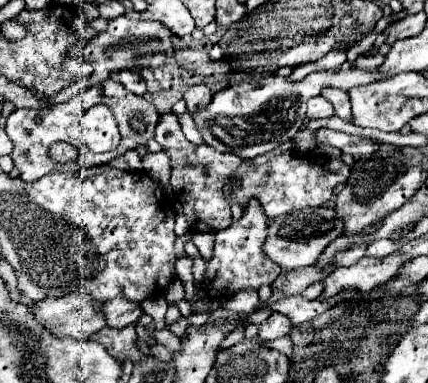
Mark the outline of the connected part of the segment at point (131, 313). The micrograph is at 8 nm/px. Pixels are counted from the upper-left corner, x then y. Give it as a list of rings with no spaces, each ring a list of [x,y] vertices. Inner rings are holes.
[[[116,297],[116,299],[106,301],[102,305],[102,311],[106,315],[106,323],[110,327],[116,327],[116,329],[132,325],[132,323],[136,323],[144,315],[142,305],[136,303],[136,301],[126,299],[126,297]]]

